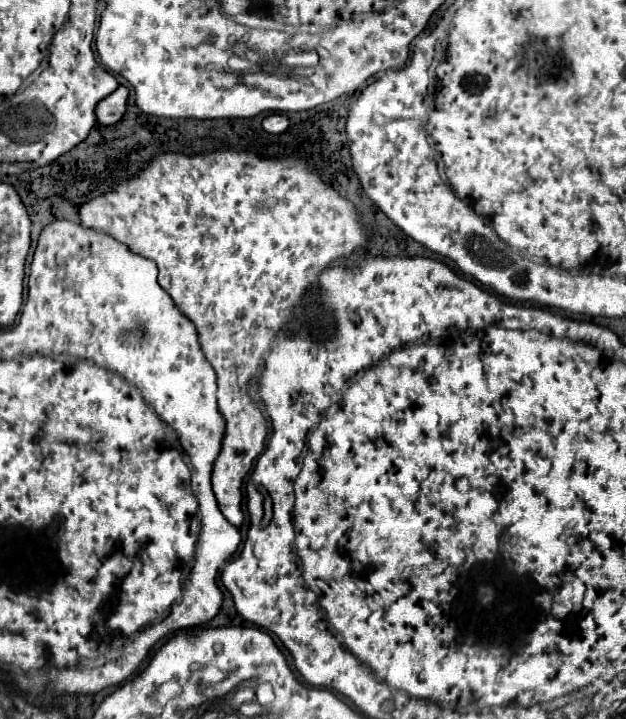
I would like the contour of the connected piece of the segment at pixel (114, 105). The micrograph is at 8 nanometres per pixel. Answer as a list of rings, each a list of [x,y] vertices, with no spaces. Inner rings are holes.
[[[120,85],[114,93],[110,93],[102,103],[98,103],[96,117],[100,125],[114,125],[122,119],[126,113],[126,101],[128,101],[128,87]]]

